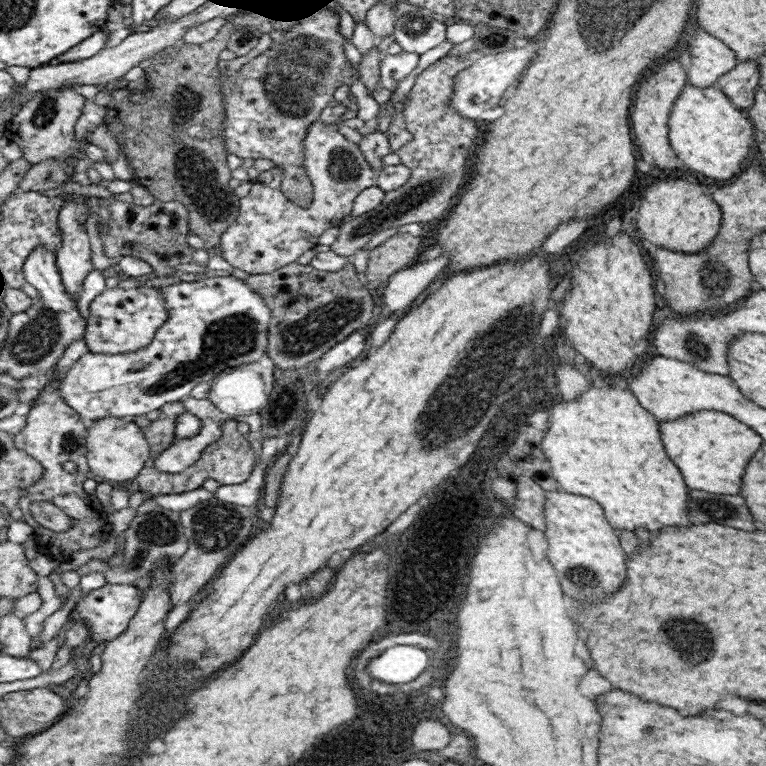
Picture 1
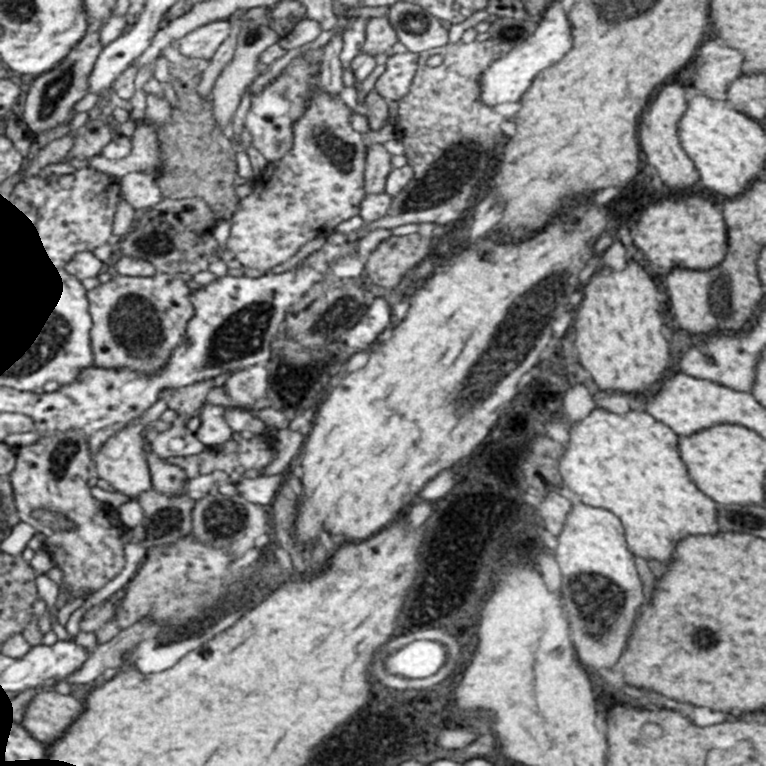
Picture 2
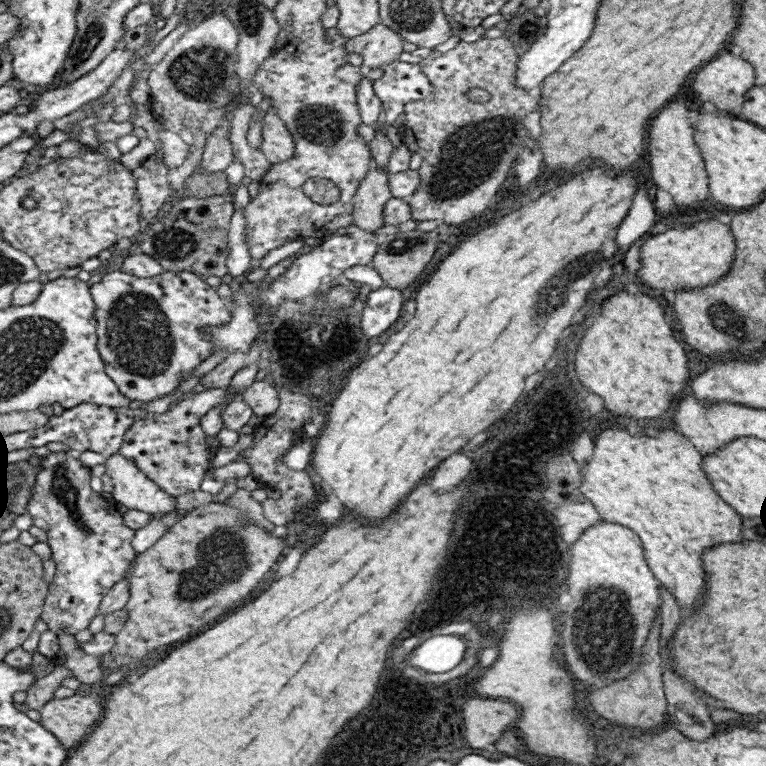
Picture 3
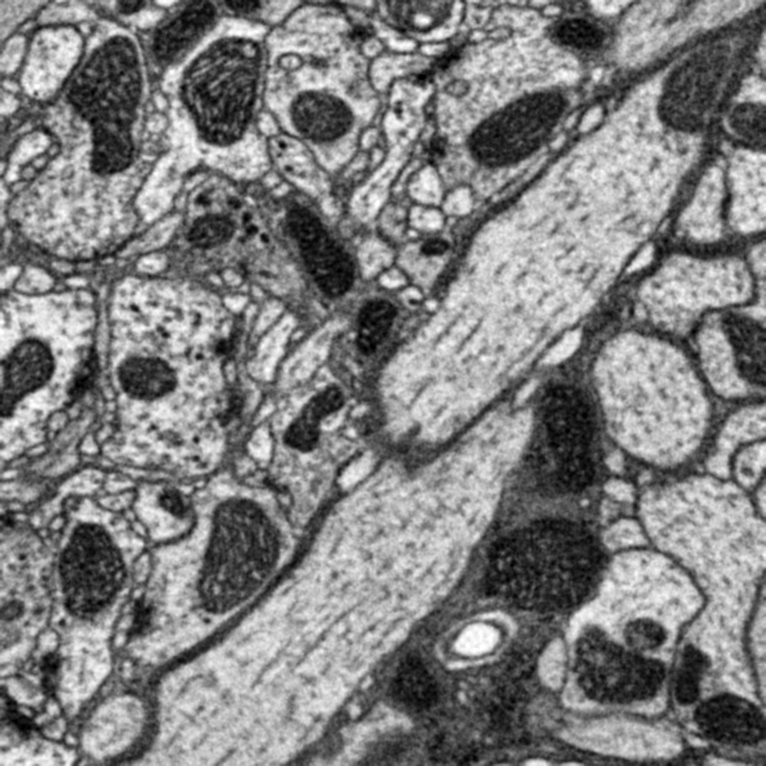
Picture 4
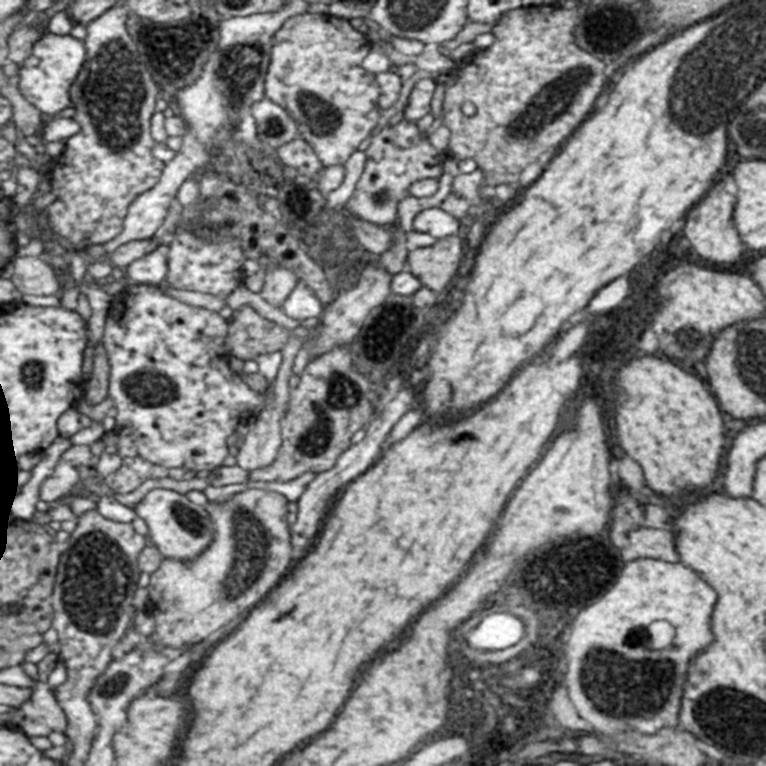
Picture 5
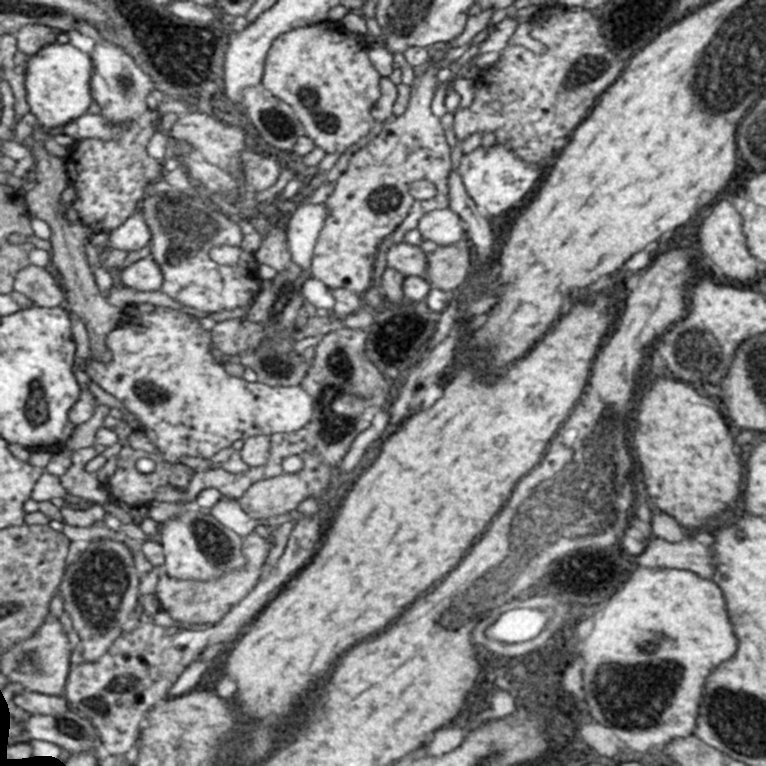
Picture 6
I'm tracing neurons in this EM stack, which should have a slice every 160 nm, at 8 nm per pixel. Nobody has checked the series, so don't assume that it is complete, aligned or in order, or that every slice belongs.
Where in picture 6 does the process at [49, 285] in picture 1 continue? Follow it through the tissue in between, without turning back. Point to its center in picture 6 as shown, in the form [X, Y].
[24, 380]

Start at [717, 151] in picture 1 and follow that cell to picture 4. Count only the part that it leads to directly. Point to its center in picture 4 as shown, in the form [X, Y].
[763, 184]

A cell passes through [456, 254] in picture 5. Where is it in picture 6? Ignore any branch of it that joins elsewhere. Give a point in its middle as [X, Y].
[445, 267]

